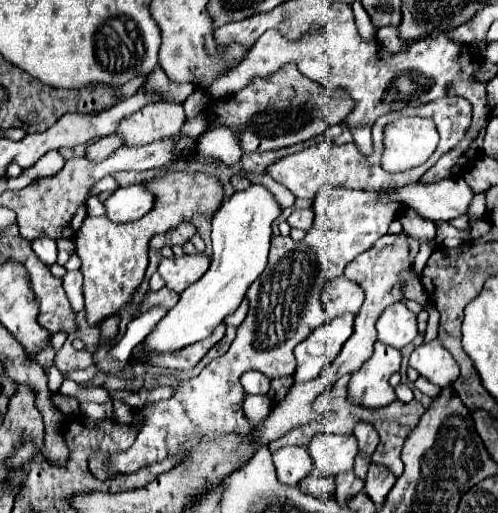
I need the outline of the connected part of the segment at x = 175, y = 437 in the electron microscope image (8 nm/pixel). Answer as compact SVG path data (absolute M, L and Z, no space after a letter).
M323 186L313 202L313 212L315 212L315 222L305 234L301 242L293 242L289 236L273 236L271 240L271 252L269 252L269 264L265 272L249 286L245 298L249 300L249 314L243 320L243 324L237 328L237 336L233 344L229 346L225 356L219 356L213 360L197 378L191 380L181 380L179 388L175 390L175 396L171 400L161 400L155 404L147 404L147 414L141 424L141 432L137 434L137 440L133 446L125 452L115 452L106 455L103 452L93 452L89 456L89 470L97 480L106 480L116 474L131 474L138 471L144 464L155 464L161 462L185 444L185 440L199 434L201 440L213 440L213 436L223 436L229 432L239 432L241 436L247 436L253 430L253 424L245 418L243 414L243 400L245 400L245 390L241 388L241 374L247 370L263 370L263 374L269 374L269 378L279 378L279 376L293 376L295 372L295 356L293 348L303 342L311 330L327 322L325 310L321 308L321 292L325 284L341 276L345 266L355 260L361 252L365 252L369 246L375 244L377 238L385 236L389 230L389 224L397 218L399 208L397 204L373 204L373 194L365 190L339 190L333 186Z

